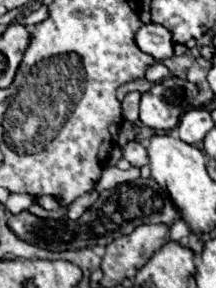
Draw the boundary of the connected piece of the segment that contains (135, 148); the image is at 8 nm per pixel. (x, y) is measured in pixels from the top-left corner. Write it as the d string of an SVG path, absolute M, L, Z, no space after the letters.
M128 141L126 145L124 145L124 159L128 159L132 165L136 165L136 167L142 167L142 165L146 165L148 163L148 153L146 153L146 149L142 147L142 143L138 143L138 141Z

